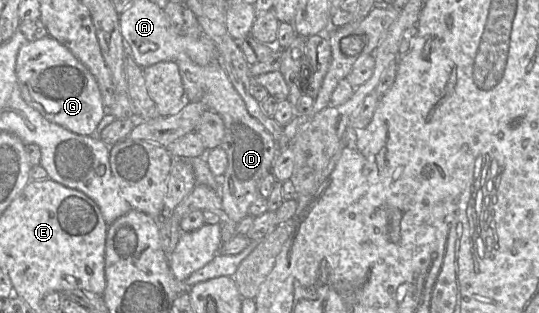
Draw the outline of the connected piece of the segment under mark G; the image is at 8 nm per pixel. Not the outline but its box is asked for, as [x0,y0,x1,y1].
[16,36,106,135]

